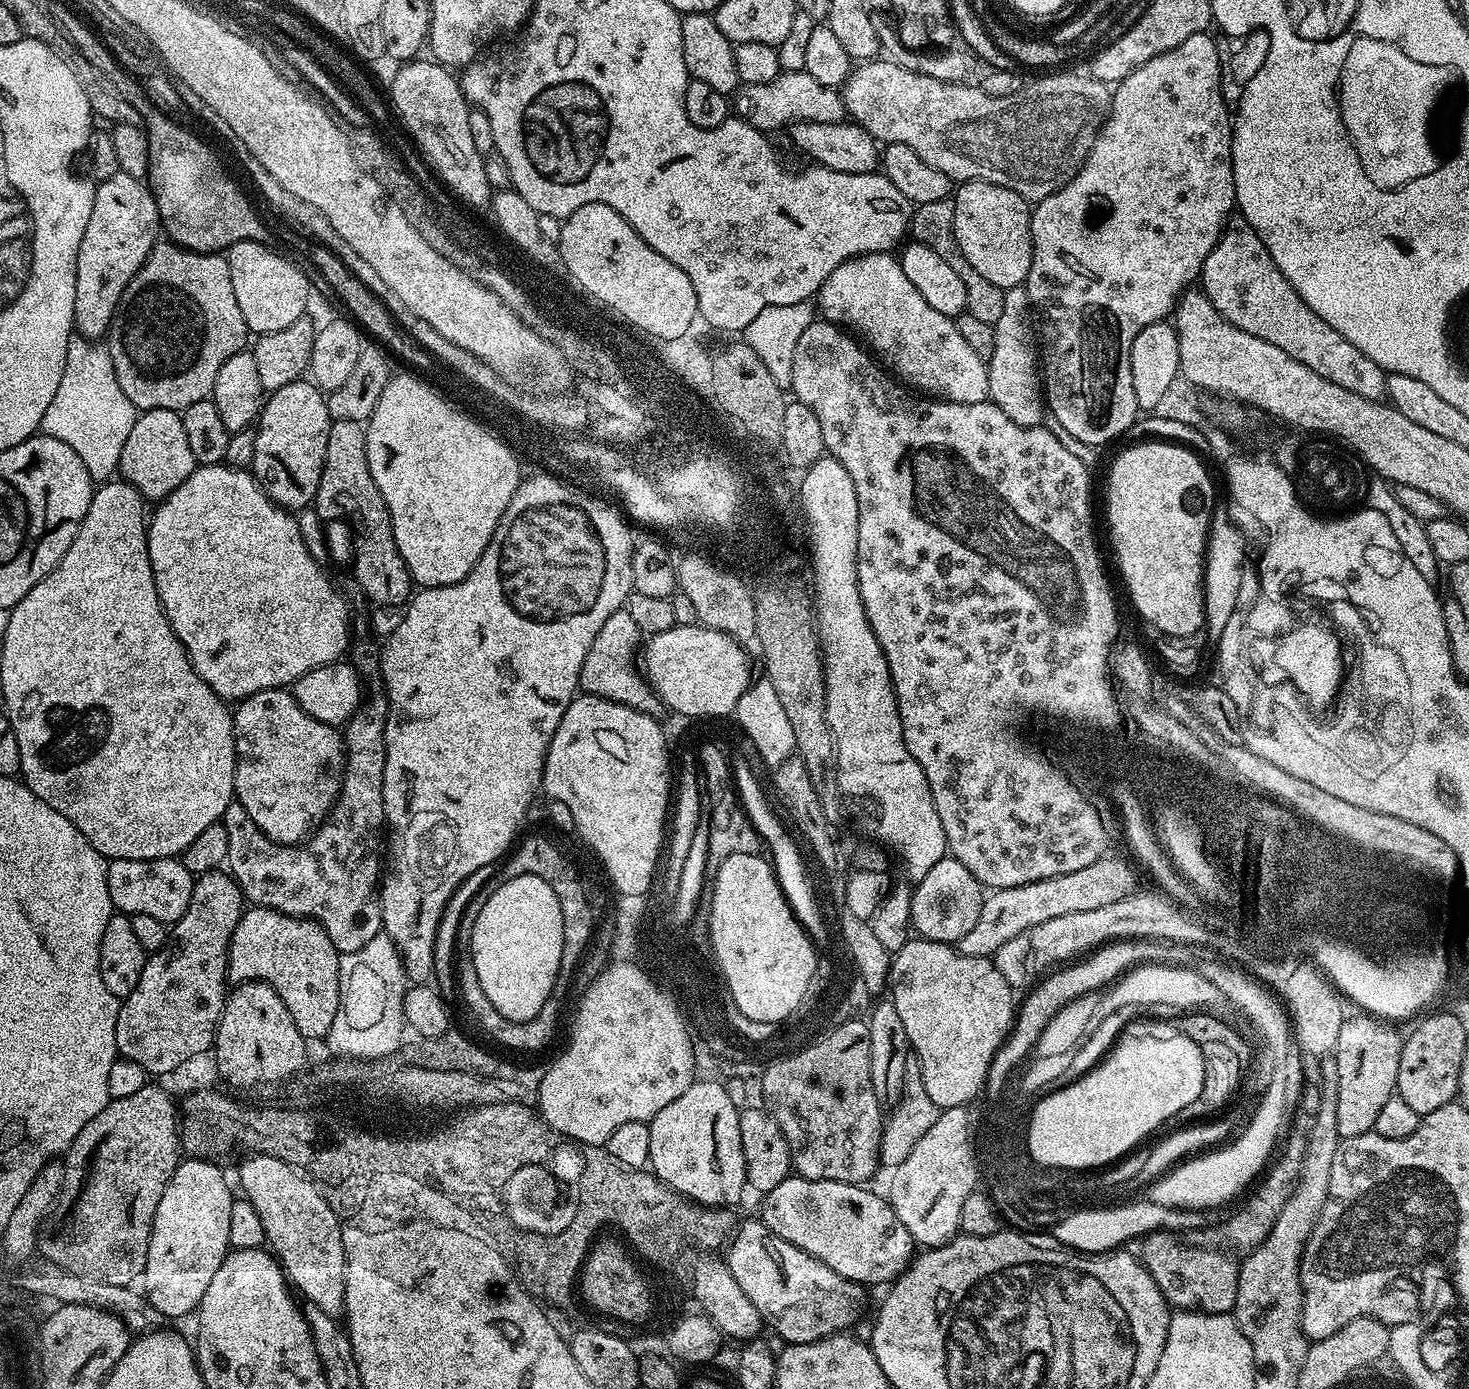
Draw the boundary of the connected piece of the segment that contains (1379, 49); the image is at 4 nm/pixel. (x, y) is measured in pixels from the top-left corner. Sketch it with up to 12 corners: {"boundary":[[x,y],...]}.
{"boundary":[[1360,40],[1340,117],[1374,186],[1437,168],[1450,70]]}

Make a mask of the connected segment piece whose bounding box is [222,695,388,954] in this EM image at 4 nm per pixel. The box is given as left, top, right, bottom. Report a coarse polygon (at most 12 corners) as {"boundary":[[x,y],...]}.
{"boundary":[[388,701],[342,728],[340,794],[299,846],[239,802],[245,901],[311,918],[343,954],[381,935]]}

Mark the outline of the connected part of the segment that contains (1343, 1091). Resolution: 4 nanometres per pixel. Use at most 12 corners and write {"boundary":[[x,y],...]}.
{"boundary":[[1369,1014],[1338,1033],[1338,1134],[1373,1131],[1401,1033]]}

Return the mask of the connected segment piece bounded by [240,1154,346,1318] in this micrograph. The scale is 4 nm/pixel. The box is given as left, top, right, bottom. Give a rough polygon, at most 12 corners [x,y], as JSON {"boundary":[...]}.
{"boundary":[[263,1154],[243,1195],[301,1297],[343,1317],[340,1220],[312,1181]]}

